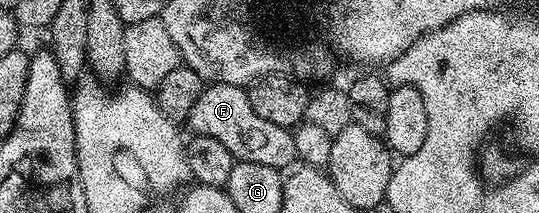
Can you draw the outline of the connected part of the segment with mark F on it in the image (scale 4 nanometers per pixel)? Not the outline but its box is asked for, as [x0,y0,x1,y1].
[186,84,298,171]

